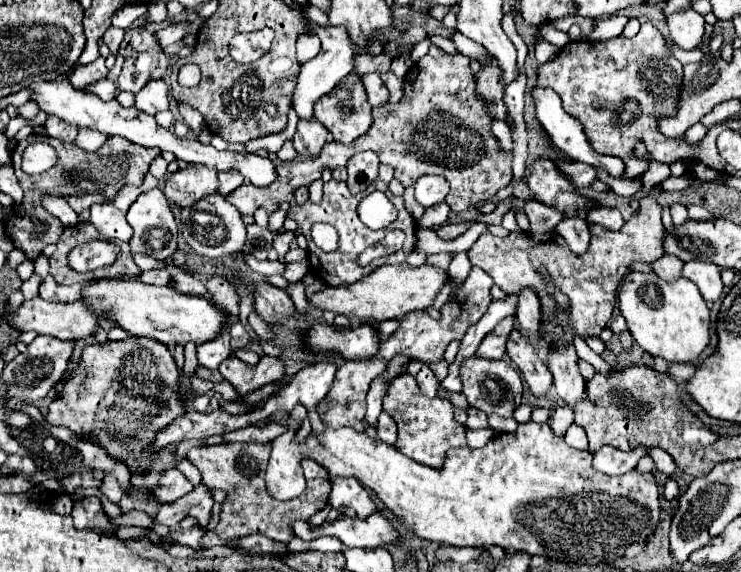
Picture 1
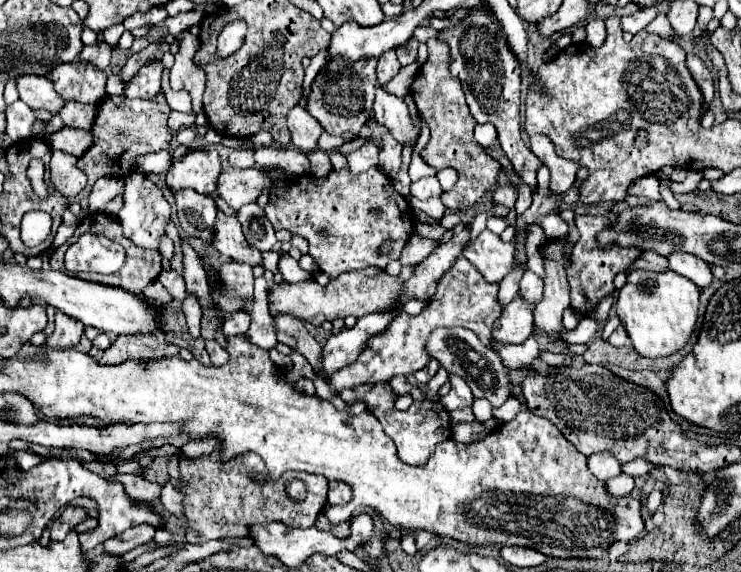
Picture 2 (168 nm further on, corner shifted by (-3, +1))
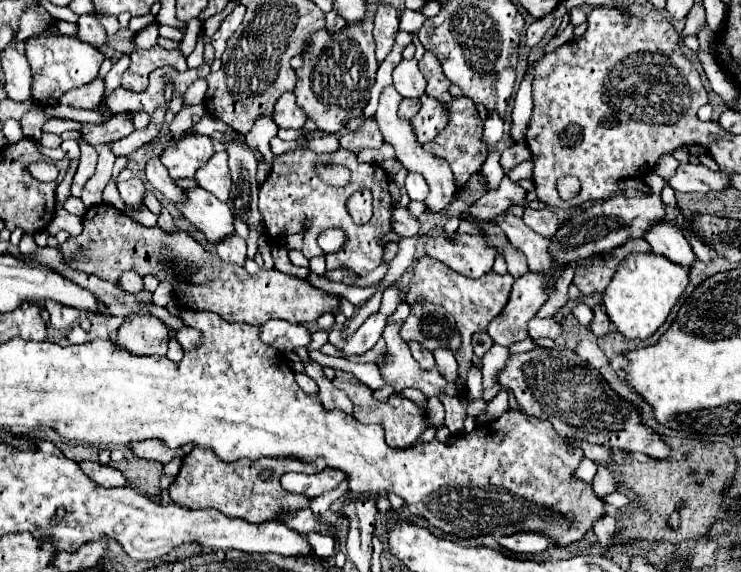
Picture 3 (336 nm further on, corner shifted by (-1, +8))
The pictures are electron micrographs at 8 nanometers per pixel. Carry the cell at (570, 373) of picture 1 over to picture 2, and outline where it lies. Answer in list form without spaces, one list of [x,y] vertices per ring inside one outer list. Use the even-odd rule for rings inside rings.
[[[544,259],[544,295],[538,307],[534,309],[536,327],[540,327],[552,341],[558,341],[558,335],[564,331],[562,315],[570,307],[570,287],[566,281],[566,269],[560,261]]]

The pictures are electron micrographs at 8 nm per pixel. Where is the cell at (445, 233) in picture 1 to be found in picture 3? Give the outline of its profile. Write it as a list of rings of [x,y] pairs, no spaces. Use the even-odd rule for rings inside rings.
[[[394,208],[392,212],[392,228],[400,236],[416,236],[420,230],[420,218],[412,216],[408,208]]]

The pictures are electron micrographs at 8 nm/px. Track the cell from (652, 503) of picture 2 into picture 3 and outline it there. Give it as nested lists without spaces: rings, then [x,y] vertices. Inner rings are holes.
[[[614,492],[614,494],[610,494],[610,496],[604,496],[602,498],[606,504],[610,504],[610,506],[614,506],[614,508],[624,508],[624,506],[628,506],[632,500],[626,496],[626,494],[622,494],[622,492]]]

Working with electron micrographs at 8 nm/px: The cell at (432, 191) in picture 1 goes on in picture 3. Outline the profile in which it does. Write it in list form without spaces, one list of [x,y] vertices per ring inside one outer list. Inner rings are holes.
[[[408,172],[406,190],[410,200],[424,200],[428,196],[428,182],[418,172]]]

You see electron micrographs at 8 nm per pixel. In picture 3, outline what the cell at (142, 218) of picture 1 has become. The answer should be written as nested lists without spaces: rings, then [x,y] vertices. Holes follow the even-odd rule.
[[[130,178],[128,182],[118,182],[118,190],[120,190],[120,196],[122,196],[122,200],[126,202],[128,208],[144,204],[146,186],[140,178]]]

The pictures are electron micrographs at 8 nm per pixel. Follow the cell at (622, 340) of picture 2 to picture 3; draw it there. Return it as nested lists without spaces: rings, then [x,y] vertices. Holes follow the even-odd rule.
[[[596,306],[596,308],[594,308],[594,322],[592,322],[590,330],[592,330],[596,336],[606,336],[606,334],[612,332],[612,322],[608,320],[608,314],[604,312],[602,306]]]

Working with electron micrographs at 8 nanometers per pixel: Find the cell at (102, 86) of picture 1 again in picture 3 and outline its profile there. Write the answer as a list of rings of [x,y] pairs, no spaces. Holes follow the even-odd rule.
[[[32,36],[26,40],[26,58],[32,66],[34,84],[32,84],[32,98],[44,106],[52,106],[60,100],[60,96],[72,88],[80,88],[88,82],[92,82],[98,76],[100,64],[104,60],[104,54],[86,44],[80,42],[76,36]]]

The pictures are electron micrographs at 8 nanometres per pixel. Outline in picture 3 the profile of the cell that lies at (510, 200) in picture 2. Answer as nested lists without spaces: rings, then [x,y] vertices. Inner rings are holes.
[[[490,152],[484,166],[482,166],[482,176],[484,176],[484,182],[486,182],[486,188],[488,190],[496,190],[504,178],[504,170],[500,166],[500,152]]]

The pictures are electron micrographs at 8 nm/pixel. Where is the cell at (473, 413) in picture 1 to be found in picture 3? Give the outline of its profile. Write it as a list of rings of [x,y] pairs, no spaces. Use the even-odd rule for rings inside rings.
[[[440,348],[434,352],[436,358],[436,368],[440,370],[440,374],[448,380],[458,380],[458,362],[454,358],[454,354],[446,348]]]

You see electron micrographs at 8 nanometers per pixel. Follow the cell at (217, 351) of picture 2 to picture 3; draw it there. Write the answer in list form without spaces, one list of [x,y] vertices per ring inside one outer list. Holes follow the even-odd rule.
[[[180,328],[176,332],[176,340],[182,344],[184,350],[192,350],[192,348],[196,348],[200,344],[202,332],[196,330],[196,328]]]

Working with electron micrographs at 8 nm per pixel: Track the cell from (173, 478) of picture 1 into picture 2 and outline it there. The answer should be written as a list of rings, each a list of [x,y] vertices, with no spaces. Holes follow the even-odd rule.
[[[112,475],[110,481],[120,483],[132,499],[138,499],[144,503],[152,503],[154,499],[160,497],[160,491],[162,491],[160,485],[150,483],[150,481],[142,479],[140,475]]]

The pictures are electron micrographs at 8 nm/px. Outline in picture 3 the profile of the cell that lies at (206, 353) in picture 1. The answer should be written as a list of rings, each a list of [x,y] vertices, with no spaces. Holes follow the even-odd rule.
[[[236,234],[216,244],[216,250],[222,260],[228,260],[232,264],[246,264],[246,242]]]

